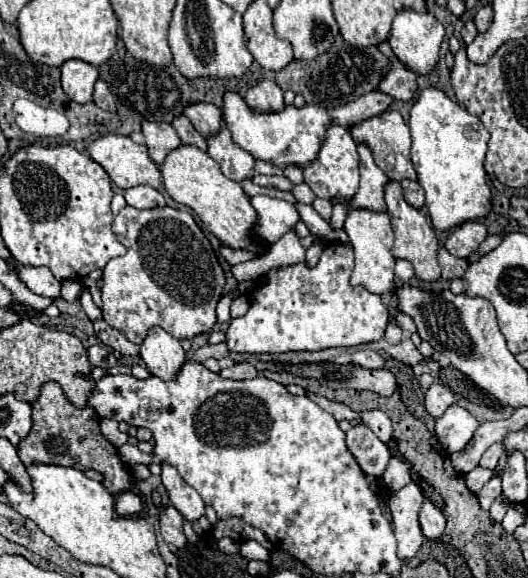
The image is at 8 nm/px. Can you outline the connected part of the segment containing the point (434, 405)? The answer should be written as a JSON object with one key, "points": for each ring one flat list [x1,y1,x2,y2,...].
{"points":[[433,382,425,394,425,408,433,418,443,416,443,412,455,404,455,394,441,382]]}

